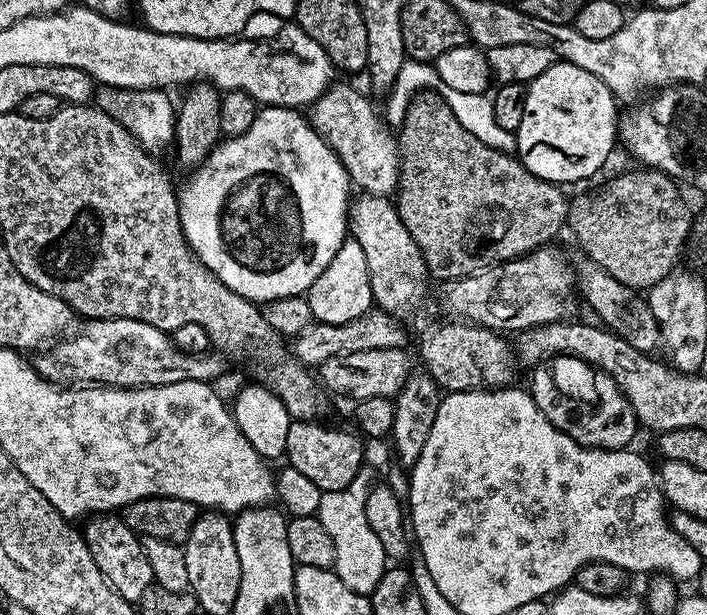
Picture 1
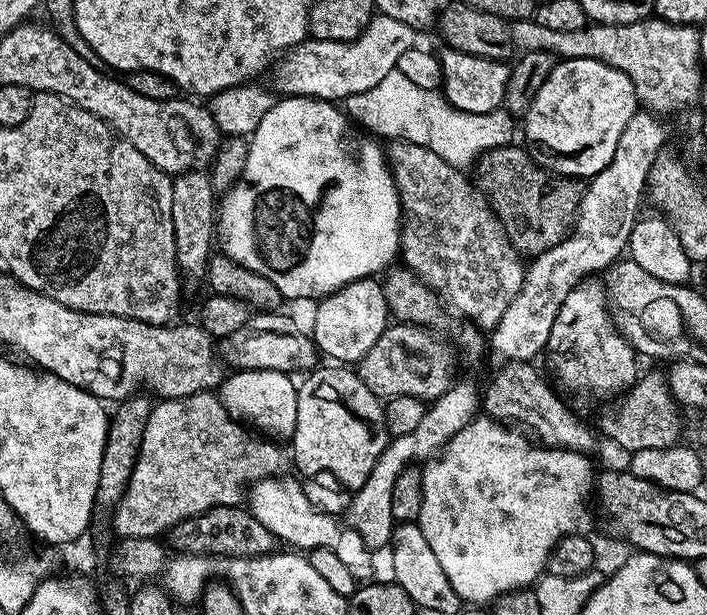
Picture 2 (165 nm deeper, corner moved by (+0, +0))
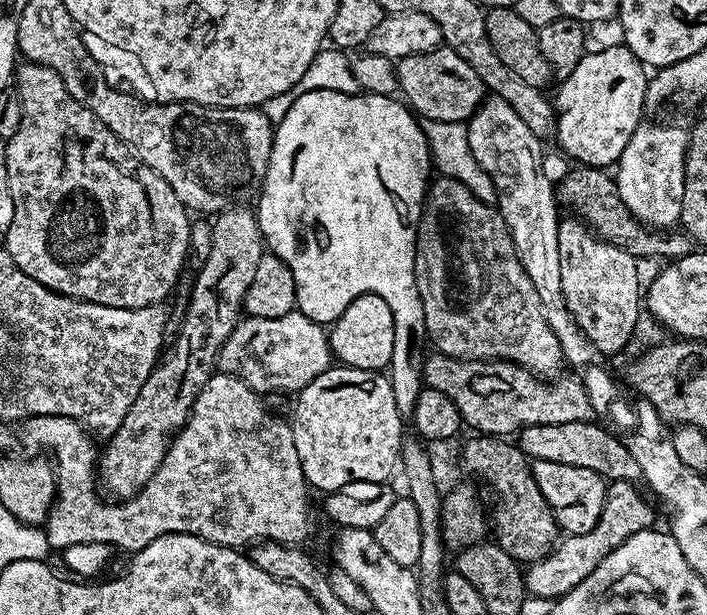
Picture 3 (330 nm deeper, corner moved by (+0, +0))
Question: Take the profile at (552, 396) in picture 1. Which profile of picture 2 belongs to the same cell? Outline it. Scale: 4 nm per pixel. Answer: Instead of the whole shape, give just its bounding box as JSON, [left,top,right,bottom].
[546,278,638,398]

